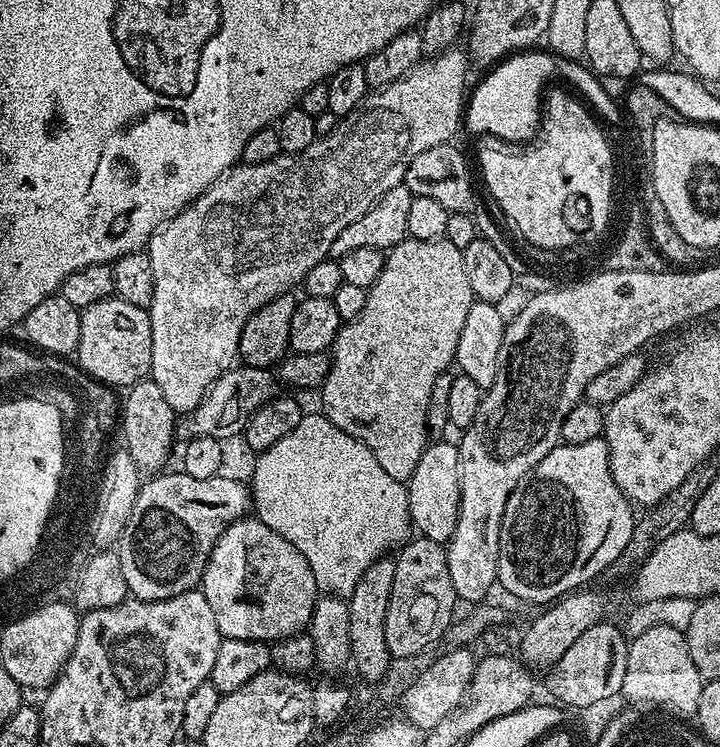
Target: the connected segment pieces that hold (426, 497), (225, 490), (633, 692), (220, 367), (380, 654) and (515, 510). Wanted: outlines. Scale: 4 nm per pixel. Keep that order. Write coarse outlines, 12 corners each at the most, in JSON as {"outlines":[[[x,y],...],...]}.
{"outlines":[[[432,442],[406,487],[412,528],[447,545],[460,509],[460,449]],[[161,471],[114,548],[128,591],[193,591],[245,481]],[[682,632],[629,643],[622,696],[692,718],[704,682]],[[468,53],[306,150],[237,164],[148,239],[177,414],[466,116]],[[380,557],[351,596],[351,667],[372,686],[392,665],[386,606],[395,559]],[[603,440],[556,445],[510,494],[496,579],[547,606],[638,523]]]}

